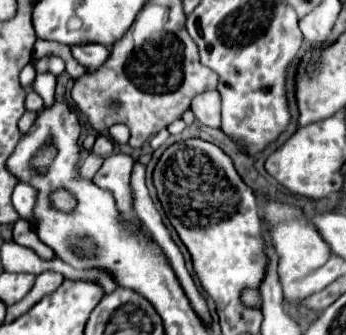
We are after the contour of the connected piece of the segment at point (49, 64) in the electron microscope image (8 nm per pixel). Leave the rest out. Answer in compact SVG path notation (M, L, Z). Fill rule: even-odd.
M53 56L53 60L43 60L41 58L41 60L35 62L35 68L37 68L37 72L41 72L41 68L49 68L49 72L59 76L65 70L65 62L61 58L57 58L57 56Z

